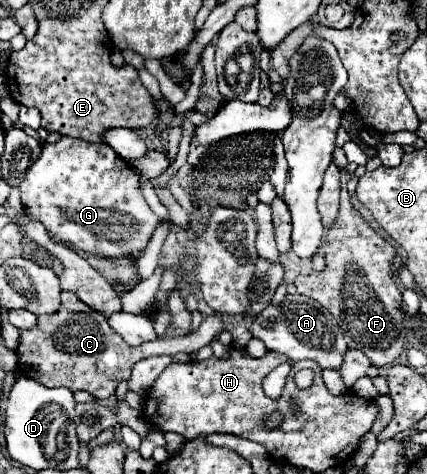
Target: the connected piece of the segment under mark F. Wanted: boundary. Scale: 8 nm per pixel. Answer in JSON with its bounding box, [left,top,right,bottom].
[296,173,404,367]

